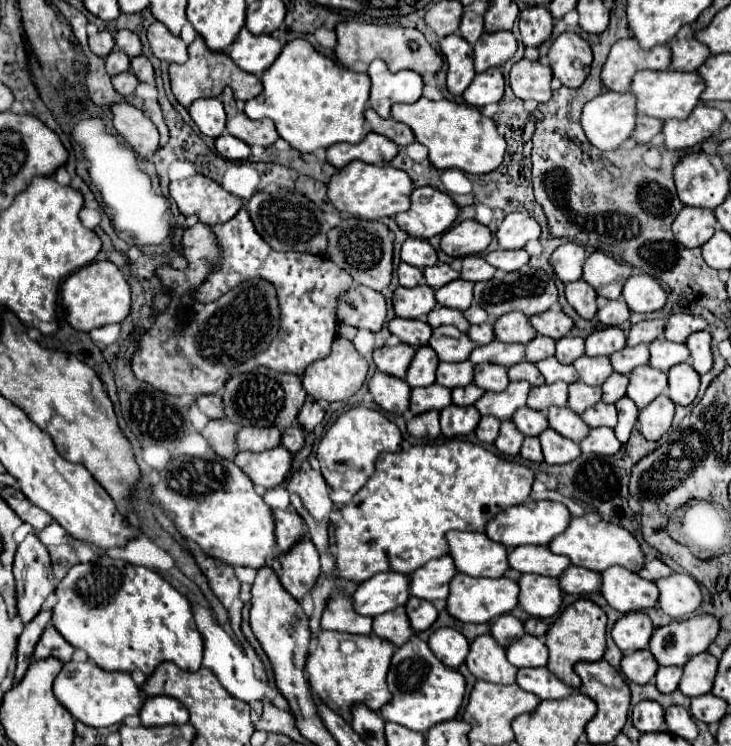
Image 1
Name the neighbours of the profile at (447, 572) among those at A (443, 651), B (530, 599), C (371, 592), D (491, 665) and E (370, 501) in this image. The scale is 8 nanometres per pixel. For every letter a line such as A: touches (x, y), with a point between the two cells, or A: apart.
A: apart
B: apart
C: touches (408, 587)
D: apart
E: touches (427, 562)

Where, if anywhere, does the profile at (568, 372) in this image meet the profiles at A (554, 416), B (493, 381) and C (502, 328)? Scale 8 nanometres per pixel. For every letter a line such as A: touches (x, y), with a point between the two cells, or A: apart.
A: apart
B: apart
C: apart

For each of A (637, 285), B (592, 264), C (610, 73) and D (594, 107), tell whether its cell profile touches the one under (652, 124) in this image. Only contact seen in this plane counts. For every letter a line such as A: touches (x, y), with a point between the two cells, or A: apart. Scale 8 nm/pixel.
A: apart
B: apart
C: apart
D: touches (634, 127)

